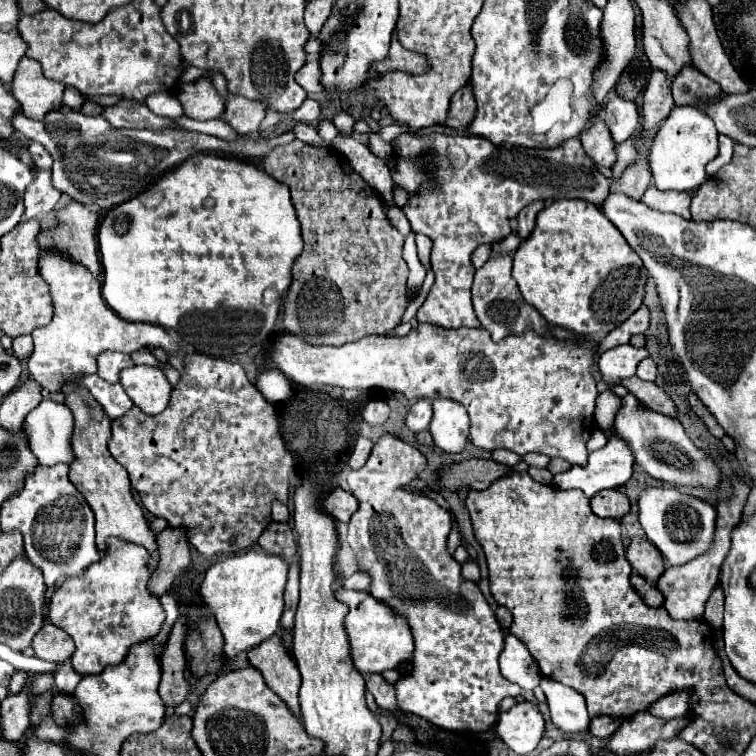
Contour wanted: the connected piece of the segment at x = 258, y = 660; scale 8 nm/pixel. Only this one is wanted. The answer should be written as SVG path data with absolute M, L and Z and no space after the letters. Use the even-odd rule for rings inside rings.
M274 634L270 640L264 640L258 648L248 652L248 660L258 668L268 684L268 688L278 694L294 716L300 716L298 690L300 690L300 672L280 642L280 636Z

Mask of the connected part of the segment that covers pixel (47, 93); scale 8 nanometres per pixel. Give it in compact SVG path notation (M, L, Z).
M24 56L12 80L12 96L22 108L22 114L32 120L42 120L46 112L62 106L62 94L66 86L44 76L38 60Z

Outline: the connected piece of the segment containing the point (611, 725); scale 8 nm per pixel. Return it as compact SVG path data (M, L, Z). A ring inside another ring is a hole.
M596 716L590 720L589 731L600 738L610 737L622 724L623 719L610 716Z

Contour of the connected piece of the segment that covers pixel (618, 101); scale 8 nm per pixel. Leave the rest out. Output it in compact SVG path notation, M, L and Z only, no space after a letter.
M612 96L604 104L602 118L608 124L616 144L628 140L640 126L640 110L638 110L636 102L620 98L620 96Z

